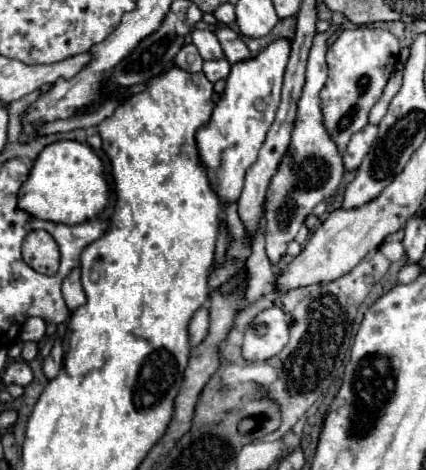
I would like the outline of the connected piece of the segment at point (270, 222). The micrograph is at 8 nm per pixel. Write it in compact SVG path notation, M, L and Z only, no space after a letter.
M332 25L326 33L318 33L314 37L314 45L306 65L306 83L298 99L296 121L290 135L290 147L288 147L288 153L282 157L278 171L270 179L270 185L266 191L266 205L264 205L266 233L264 235L266 235L266 253L272 263L276 263L286 253L288 243L296 237L300 225L312 213L312 209L318 203L334 197L342 185L342 175L344 175L342 153L338 151L336 143L330 139L324 127L322 99L320 99L320 91L326 85L326 75L328 75L328 67L324 63L326 39L334 31L336 31L336 25Z

